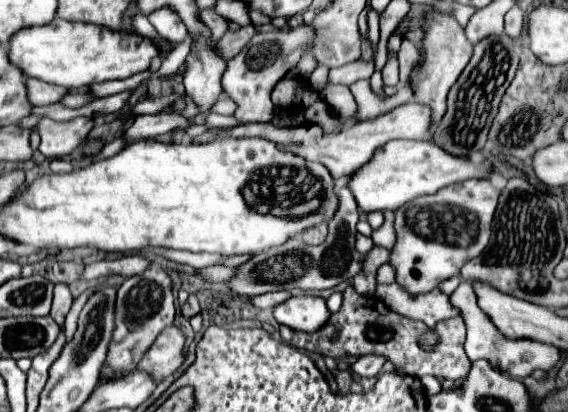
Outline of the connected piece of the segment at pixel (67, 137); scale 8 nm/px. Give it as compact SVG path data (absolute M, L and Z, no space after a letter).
M44 117L35 127L41 133L39 151L51 159L63 159L85 143L93 125L93 118L88 117L77 117L63 123Z

